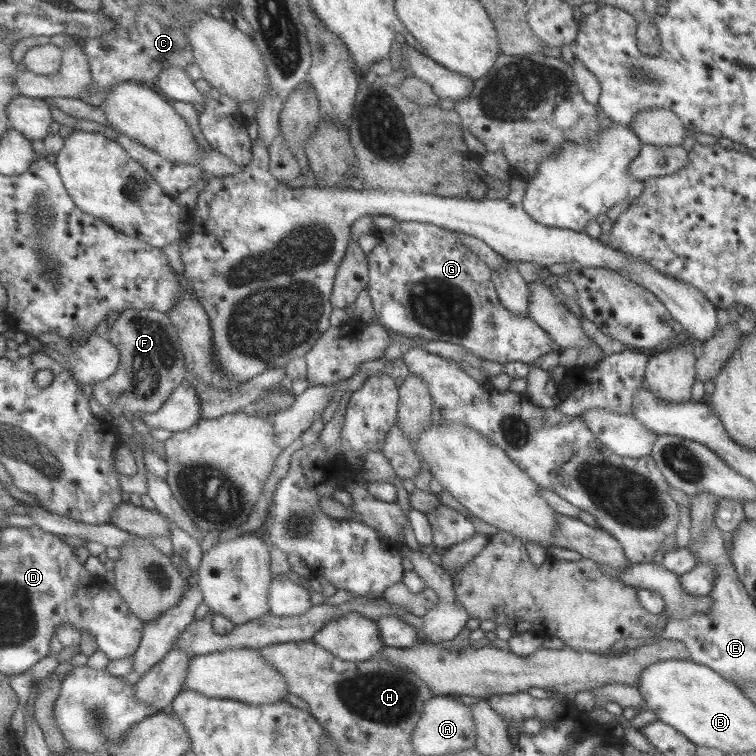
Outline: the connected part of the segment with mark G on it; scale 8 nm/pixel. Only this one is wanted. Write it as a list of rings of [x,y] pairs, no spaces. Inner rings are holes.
[[[397,221],[390,230],[387,230],[387,232],[377,232],[377,244],[375,244],[373,250],[367,254],[366,262],[369,265],[366,292],[369,293],[373,312],[376,312],[378,322],[392,335],[396,334],[401,337],[423,337],[424,339],[429,340],[439,340],[441,338],[443,342],[452,342],[453,344],[462,346],[465,350],[471,352],[479,359],[498,361],[501,364],[518,361],[531,366],[540,356],[542,357],[547,353],[560,351],[557,343],[553,342],[553,339],[547,336],[547,332],[545,332],[545,330],[543,330],[531,317],[528,315],[513,315],[513,313],[507,311],[507,309],[500,304],[492,284],[492,274],[489,270],[489,266],[484,264],[464,245],[461,245],[455,232],[419,221]]]

